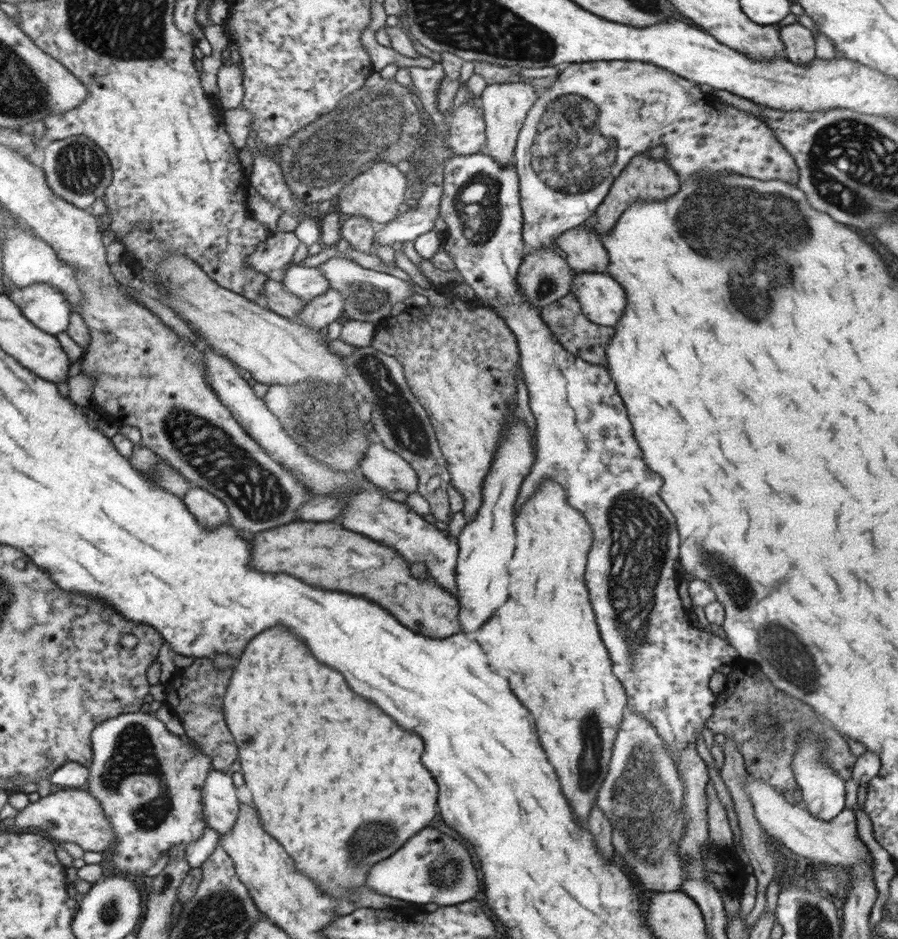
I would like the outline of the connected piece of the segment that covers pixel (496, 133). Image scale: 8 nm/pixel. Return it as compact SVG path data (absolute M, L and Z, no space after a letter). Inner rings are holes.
M504 82L487 84L481 92L481 109L483 110L487 138L485 153L503 167L508 167L515 161L515 146L520 129L530 107L537 101L539 91L532 83Z

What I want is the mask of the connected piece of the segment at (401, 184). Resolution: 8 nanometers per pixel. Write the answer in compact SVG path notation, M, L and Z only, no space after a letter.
M377 161L361 170L341 191L333 201L335 209L344 214L362 215L370 218L376 225L386 224L394 218L398 208L406 200L406 174L402 173L396 165L390 164L389 161Z

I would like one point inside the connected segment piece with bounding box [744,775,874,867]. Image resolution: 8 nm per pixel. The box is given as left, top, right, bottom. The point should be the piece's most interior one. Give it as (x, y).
(835, 841)

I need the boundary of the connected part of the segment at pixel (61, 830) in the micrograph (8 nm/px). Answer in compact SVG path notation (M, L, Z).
M62 789L50 793L36 802L29 802L14 819L17 826L40 828L56 842L74 842L84 851L103 853L111 849L112 843L116 843L116 832L113 832L113 825L109 823L101 801L94 794L82 790Z

